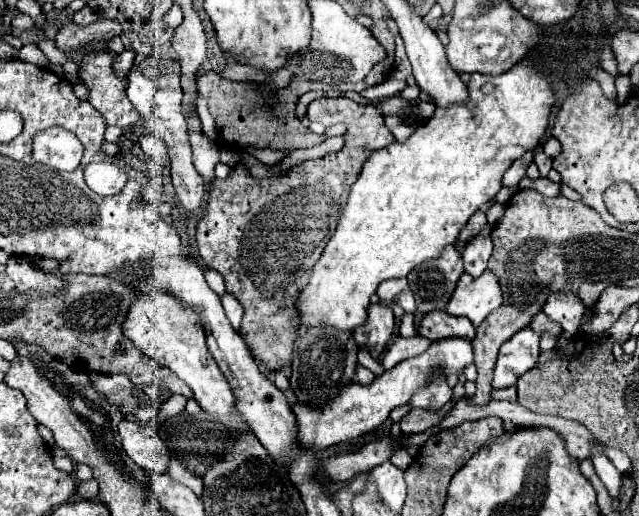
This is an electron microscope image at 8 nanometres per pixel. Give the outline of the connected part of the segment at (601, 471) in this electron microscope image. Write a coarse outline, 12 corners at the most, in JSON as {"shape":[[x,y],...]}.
{"shape":[[595,441],[591,457],[611,499],[621,495],[621,473]]}

